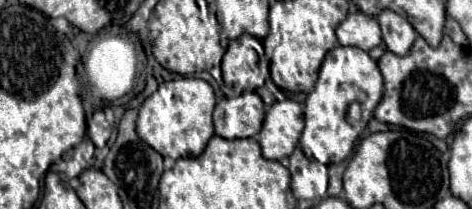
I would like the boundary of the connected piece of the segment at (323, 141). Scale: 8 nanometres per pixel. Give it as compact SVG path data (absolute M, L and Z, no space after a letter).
M343 45L331 49L319 69L315 89L303 104L304 129L299 139L303 153L325 165L347 159L382 97L383 77L377 61L373 61L367 51Z

